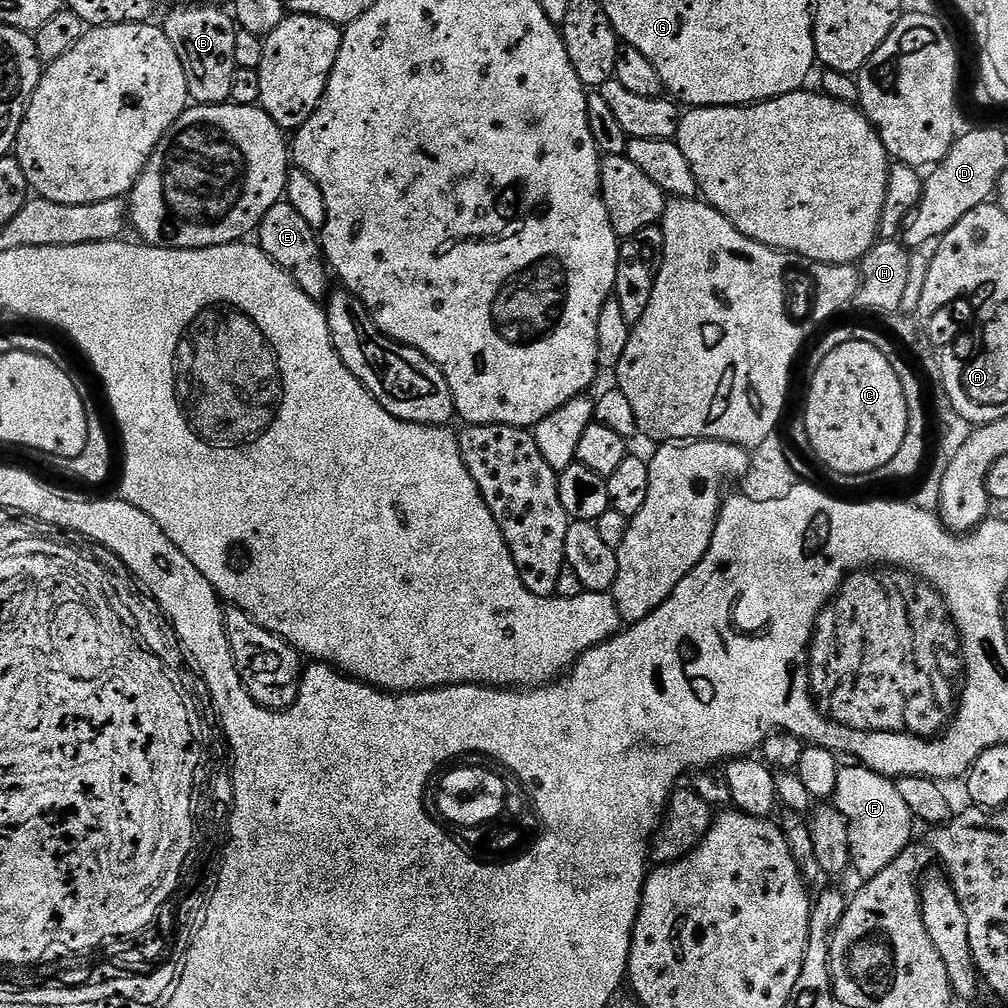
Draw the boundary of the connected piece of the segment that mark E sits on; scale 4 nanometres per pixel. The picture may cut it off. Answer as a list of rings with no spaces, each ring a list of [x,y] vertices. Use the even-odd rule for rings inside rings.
[[[286,200],[276,203],[266,212],[266,217],[257,228],[256,238],[258,246],[263,249],[266,255],[275,261],[280,268],[286,269],[294,278],[296,285],[312,300],[317,302],[323,301],[329,293],[328,276],[330,280],[330,272],[327,263],[323,257],[323,249],[319,242],[317,231],[306,222],[302,215],[295,210]]]

